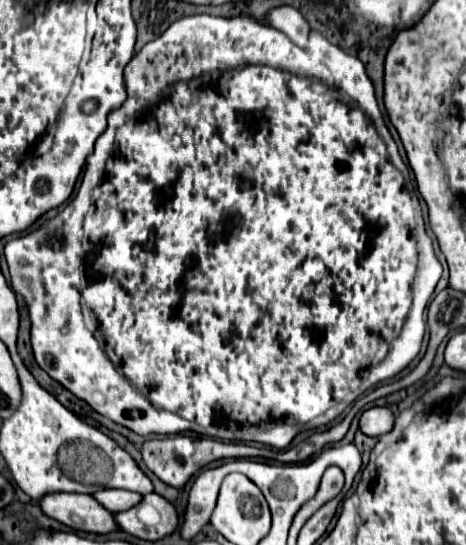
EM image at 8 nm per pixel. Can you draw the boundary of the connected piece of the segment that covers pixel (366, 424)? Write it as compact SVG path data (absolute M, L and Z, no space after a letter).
M372 407L360 417L360 431L370 437L380 437L394 427L394 413L388 407Z

